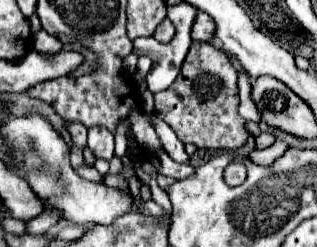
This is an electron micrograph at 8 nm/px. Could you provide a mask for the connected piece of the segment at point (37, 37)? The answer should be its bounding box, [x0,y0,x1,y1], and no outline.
[33,30,63,54]

